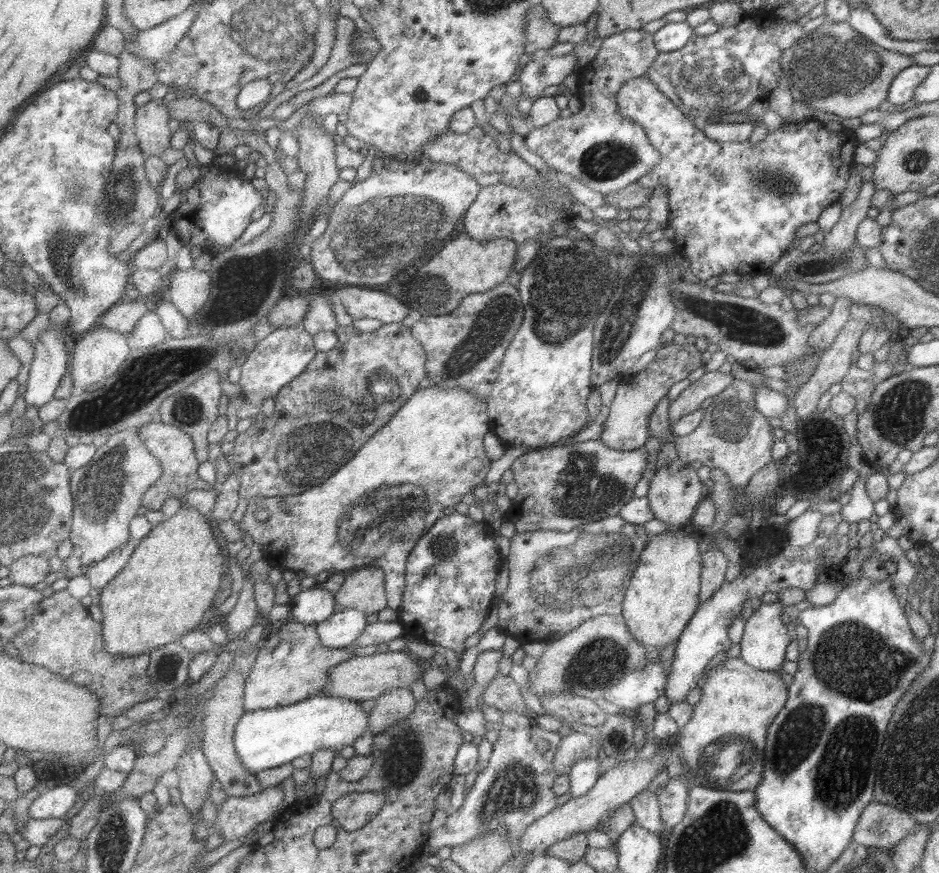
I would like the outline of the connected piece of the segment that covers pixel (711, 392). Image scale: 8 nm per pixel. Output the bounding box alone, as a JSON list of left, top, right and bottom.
[668,371,733,430]

